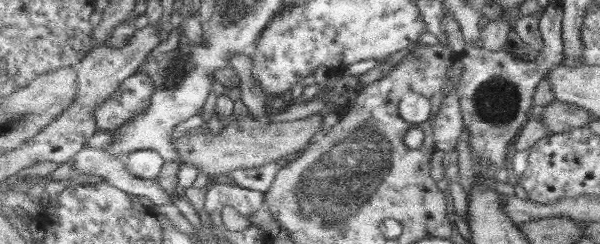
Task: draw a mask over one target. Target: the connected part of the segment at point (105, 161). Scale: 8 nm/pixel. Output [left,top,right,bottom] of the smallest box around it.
[73,147,171,205]

